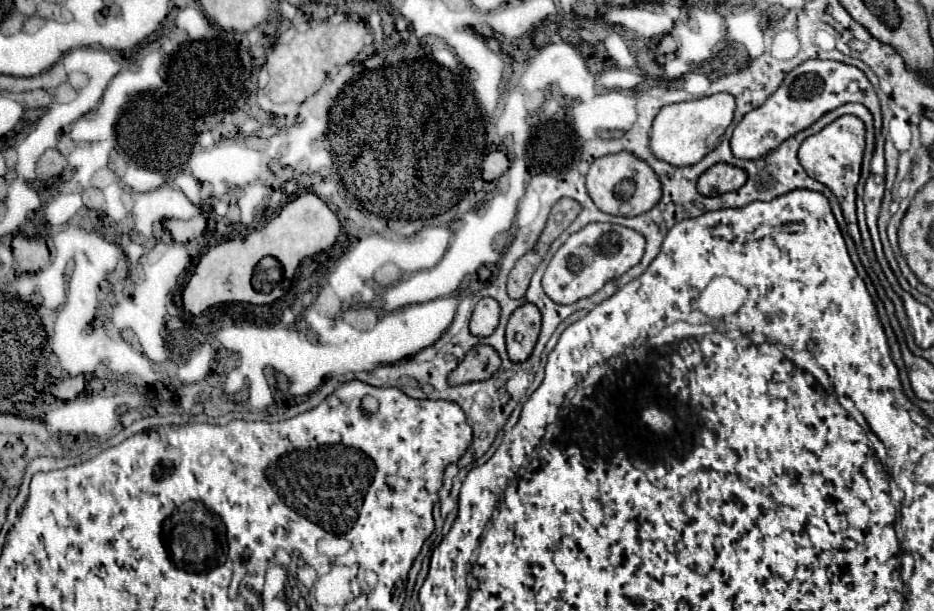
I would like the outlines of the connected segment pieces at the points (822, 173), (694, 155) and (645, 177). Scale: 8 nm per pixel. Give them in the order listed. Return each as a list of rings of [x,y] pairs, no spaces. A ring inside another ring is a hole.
[[[843,115],[843,117],[835,119],[819,133],[807,137],[799,149],[799,161],[803,163],[805,171],[813,179],[827,185],[839,199],[845,221],[849,225],[849,233],[851,233],[853,241],[857,243],[857,247],[861,247],[861,235],[857,229],[857,215],[855,215],[855,187],[859,181],[859,173],[861,173],[863,151],[865,151],[865,125],[855,115]]]
[[[715,93],[715,95],[693,99],[693,101],[665,105],[653,121],[651,151],[655,151],[659,159],[677,167],[697,163],[719,145],[721,135],[733,121],[735,105],[737,103],[731,93]]]
[[[621,151],[621,153],[615,153],[615,155],[605,155],[591,165],[591,169],[587,173],[587,191],[589,191],[591,199],[595,201],[595,205],[605,213],[611,213],[611,215],[639,215],[643,211],[649,211],[651,207],[655,207],[655,203],[659,203],[659,199],[663,195],[663,185],[659,181],[659,175],[643,159],[635,157],[629,151]],[[623,179],[635,181],[635,193],[629,201],[619,201],[615,197],[615,185]]]

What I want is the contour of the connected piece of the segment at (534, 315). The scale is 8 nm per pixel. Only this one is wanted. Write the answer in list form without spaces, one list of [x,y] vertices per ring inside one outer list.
[[[525,303],[513,311],[507,323],[507,353],[511,361],[521,363],[531,355],[539,339],[541,319],[541,311],[533,303]]]

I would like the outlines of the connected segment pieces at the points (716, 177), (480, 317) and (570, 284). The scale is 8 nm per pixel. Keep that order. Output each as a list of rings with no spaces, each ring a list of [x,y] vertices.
[[[715,163],[709,167],[697,181],[697,189],[701,195],[721,195],[727,191],[735,191],[743,187],[747,181],[747,173],[729,163]]]
[[[485,297],[475,305],[473,317],[471,317],[471,333],[477,337],[487,337],[495,331],[497,321],[501,315],[501,305],[493,297]]]
[[[589,223],[581,231],[573,233],[553,255],[545,275],[543,291],[549,299],[561,305],[571,305],[597,293],[607,281],[623,275],[635,267],[645,253],[645,237],[623,225],[613,223]]]

